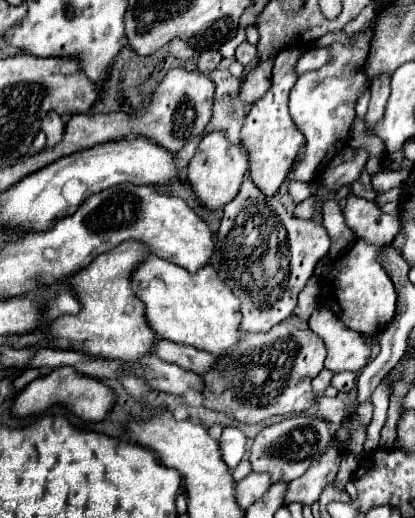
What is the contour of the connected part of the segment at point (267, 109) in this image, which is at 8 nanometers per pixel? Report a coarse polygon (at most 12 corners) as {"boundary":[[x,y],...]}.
{"boundary":[[300,49],[276,55],[272,85],[240,131],[250,173],[272,197],[304,135],[288,115]]}

